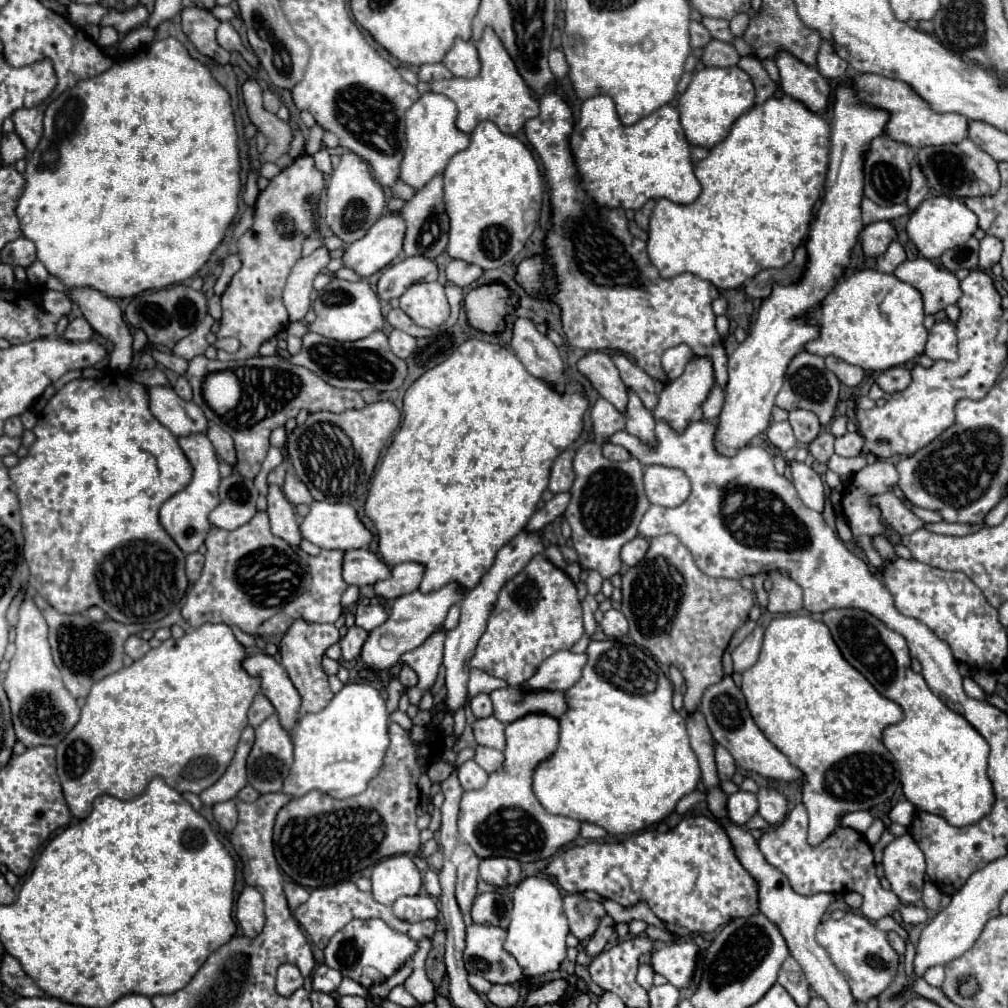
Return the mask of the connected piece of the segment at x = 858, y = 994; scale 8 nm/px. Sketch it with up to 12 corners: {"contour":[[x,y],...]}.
{"contour":[[867,917],[817,927],[855,1001],[893,981],[899,955]]}

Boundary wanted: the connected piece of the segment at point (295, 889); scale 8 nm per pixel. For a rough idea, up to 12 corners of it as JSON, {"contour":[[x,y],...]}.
{"contour":[[297,883],[285,885],[291,909],[309,899],[309,891]]}

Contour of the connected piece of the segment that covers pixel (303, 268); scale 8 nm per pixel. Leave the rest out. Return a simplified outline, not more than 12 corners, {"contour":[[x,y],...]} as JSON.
{"contour":[[325,247],[295,263],[283,291],[291,323],[311,305],[313,279],[327,263]]}

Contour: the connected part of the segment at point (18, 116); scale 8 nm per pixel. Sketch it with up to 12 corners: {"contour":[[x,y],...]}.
{"contour":[[47,101],[17,109],[11,119],[27,151],[43,133]]}

